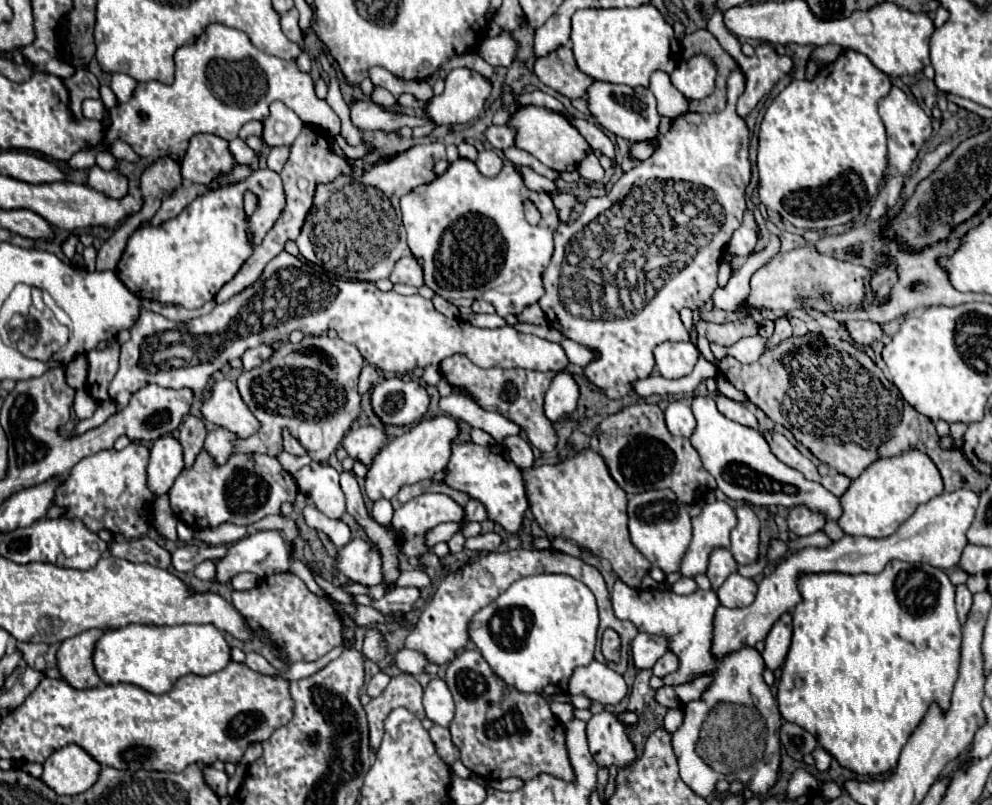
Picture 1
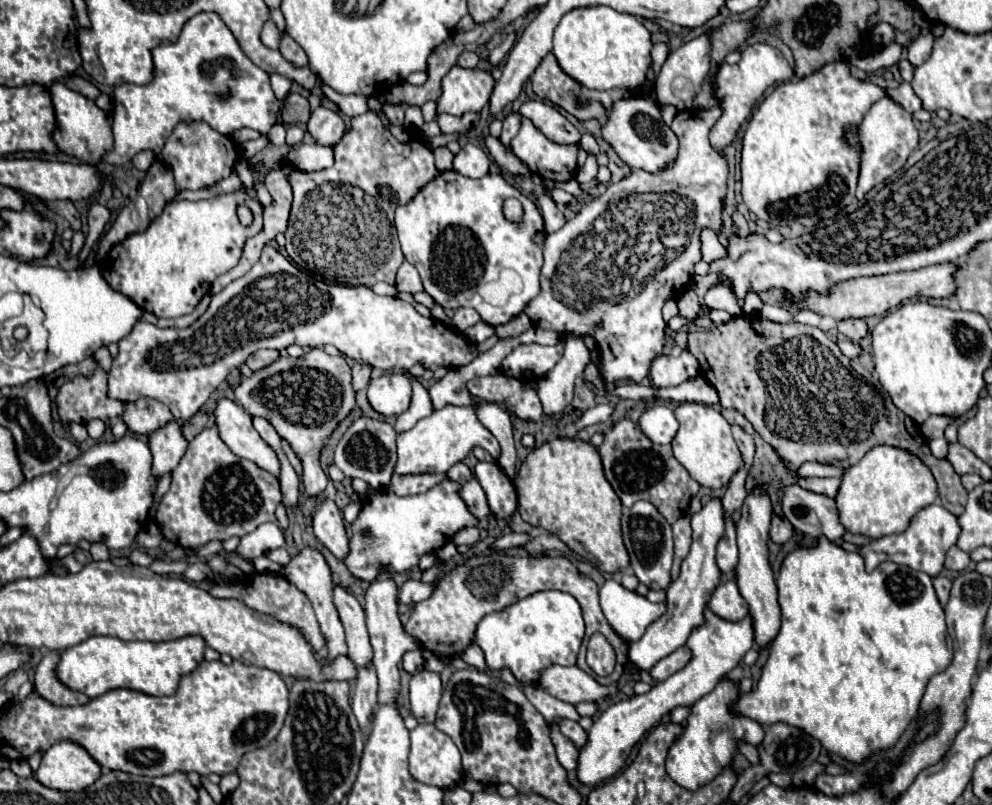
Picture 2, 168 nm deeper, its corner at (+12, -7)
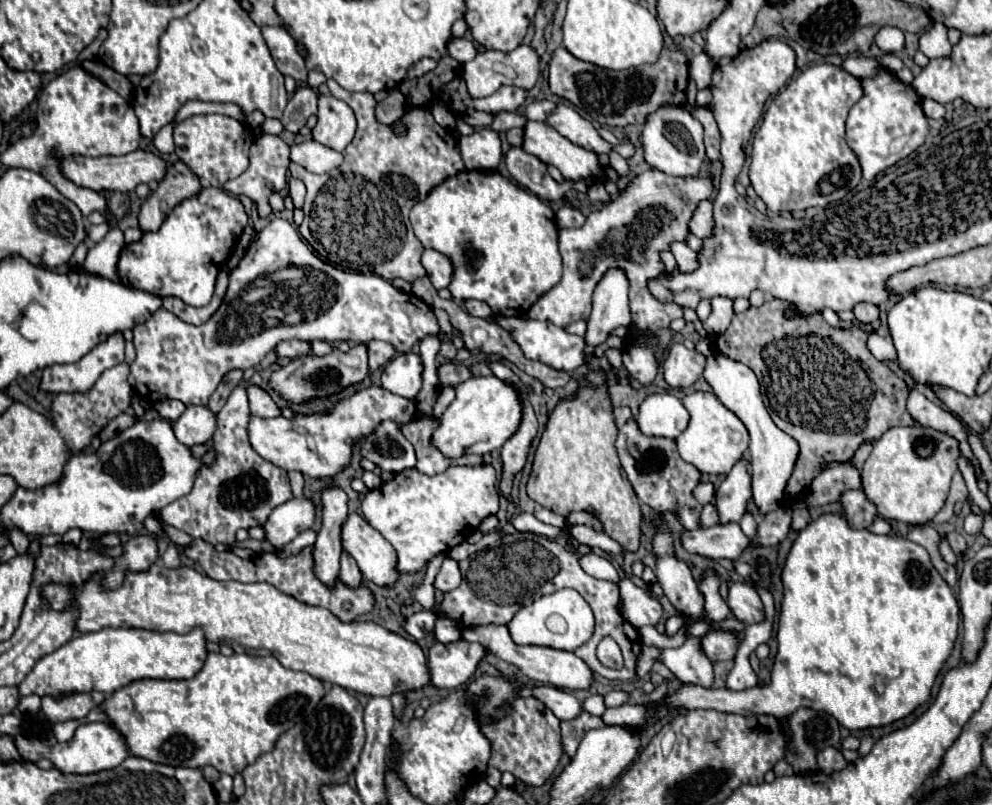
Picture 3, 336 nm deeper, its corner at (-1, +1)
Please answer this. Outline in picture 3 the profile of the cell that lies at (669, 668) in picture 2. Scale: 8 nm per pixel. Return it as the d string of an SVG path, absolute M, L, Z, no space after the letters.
M729 632L705 634L699 642L701 642L703 654L713 664L735 658L735 652L737 652L737 646L739 646L739 638L735 634L729 634Z

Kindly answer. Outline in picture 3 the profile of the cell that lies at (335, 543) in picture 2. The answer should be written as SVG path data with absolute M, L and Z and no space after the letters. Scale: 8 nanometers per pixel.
M349 514L341 528L341 546L357 560L361 574L379 586L389 586L397 580L393 546L373 530L359 514Z

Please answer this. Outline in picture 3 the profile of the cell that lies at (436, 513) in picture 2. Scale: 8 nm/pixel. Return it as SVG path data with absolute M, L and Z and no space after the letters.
M481 464L475 468L469 466L451 466L445 474L425 476L417 470L403 470L391 480L383 482L379 488L369 490L361 502L365 520L395 548L397 552L397 572L417 572L421 570L435 554L447 552L453 546L465 542L473 530L479 528L481 520L499 510L499 492L495 486L495 470L491 464Z

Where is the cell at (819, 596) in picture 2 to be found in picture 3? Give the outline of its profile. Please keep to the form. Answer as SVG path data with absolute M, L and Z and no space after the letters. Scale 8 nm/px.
M825 514L821 518L817 518L815 522L809 522L797 536L797 540L791 546L791 552L787 556L787 562L783 566L783 574L781 574L781 582L783 582L783 602L781 602L781 618L779 618L779 630L777 630L777 642L779 642L779 652L775 656L775 664L771 670L771 682L765 686L755 686L749 690L713 690L713 688L701 688L701 686L689 686L683 684L683 688L673 694L667 696L659 702L653 704L639 704L639 706L619 706L619 708L607 708L605 714L601 716L605 724L621 724L621 726L629 726L629 728L649 728L653 722L657 722L659 718L669 714L671 706L679 706L679 708L713 708L713 710L721 710L721 712L729 712L729 714L739 714L739 716L753 716L753 714L771 714L779 720L789 718L795 710L799 708L811 708L811 710L821 710L829 716L833 716L843 728L847 730L865 730L865 728L881 728L887 724L893 724L905 716L909 716L913 710L917 710L921 704L925 704L931 696L931 688L935 684L935 678L939 674L939 670L943 668L943 664L947 662L947 658L953 652L955 640L957 640L957 630L959 630L959 604L957 598L953 596L951 588L947 586L947 582L939 576L939 572L935 570L927 550L915 542L909 542L905 538L889 538L889 536L875 536L869 530L851 530L845 522L845 518L841 518L841 514Z

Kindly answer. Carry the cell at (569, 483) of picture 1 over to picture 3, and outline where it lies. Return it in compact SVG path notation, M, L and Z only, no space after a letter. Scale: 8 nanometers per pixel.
M589 372L587 386L579 390L579 396L559 402L553 410L535 450L527 494L537 504L563 516L581 510L593 512L603 524L603 532L619 542L623 552L629 554L639 548L641 510L617 456L617 426L603 382L605 372Z

